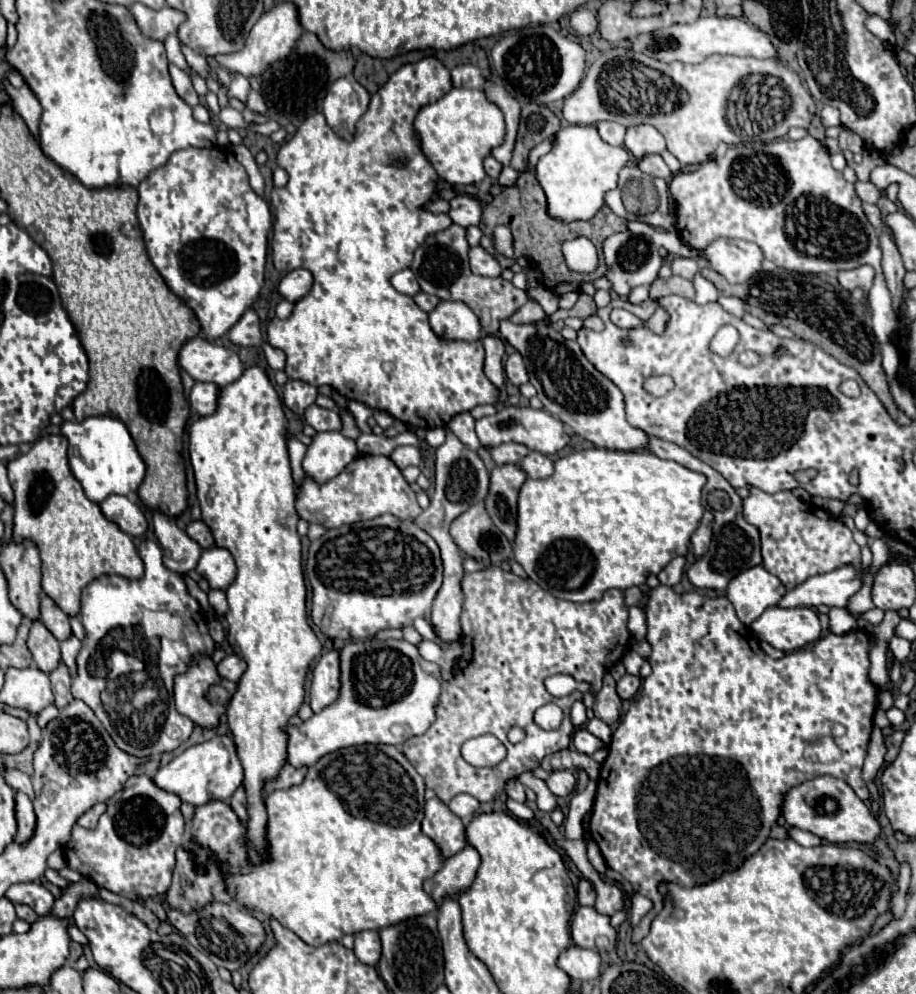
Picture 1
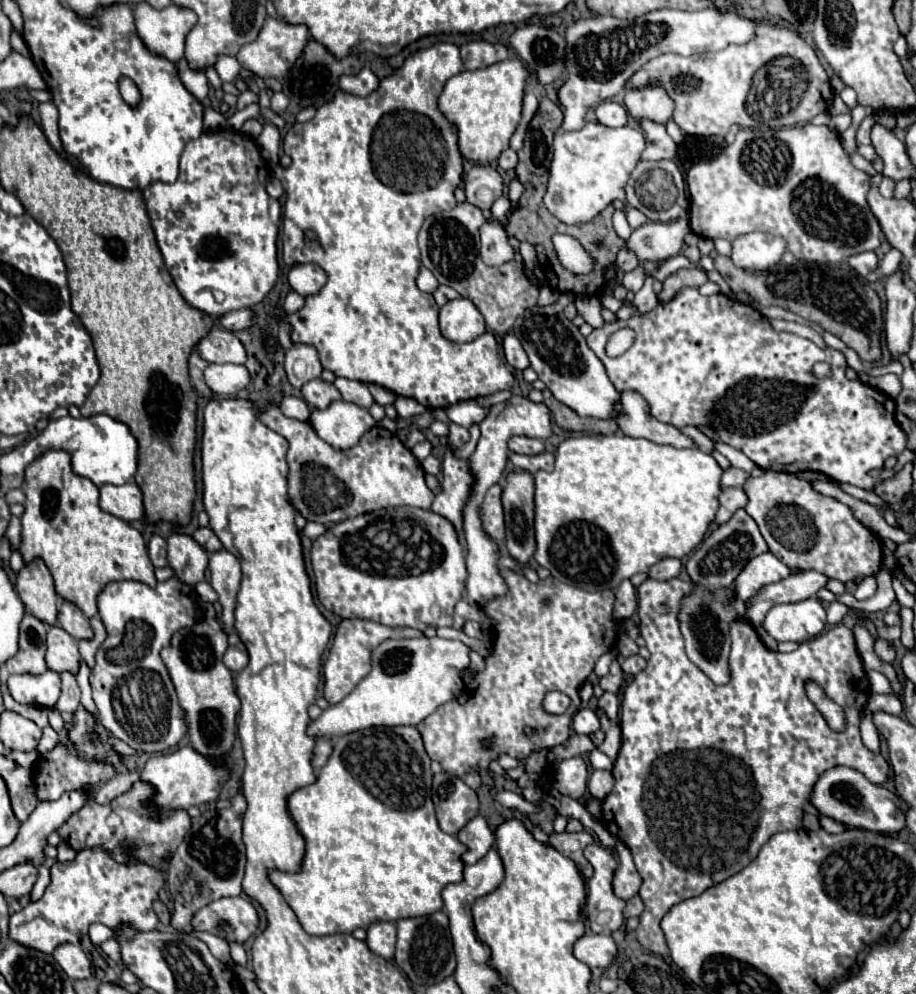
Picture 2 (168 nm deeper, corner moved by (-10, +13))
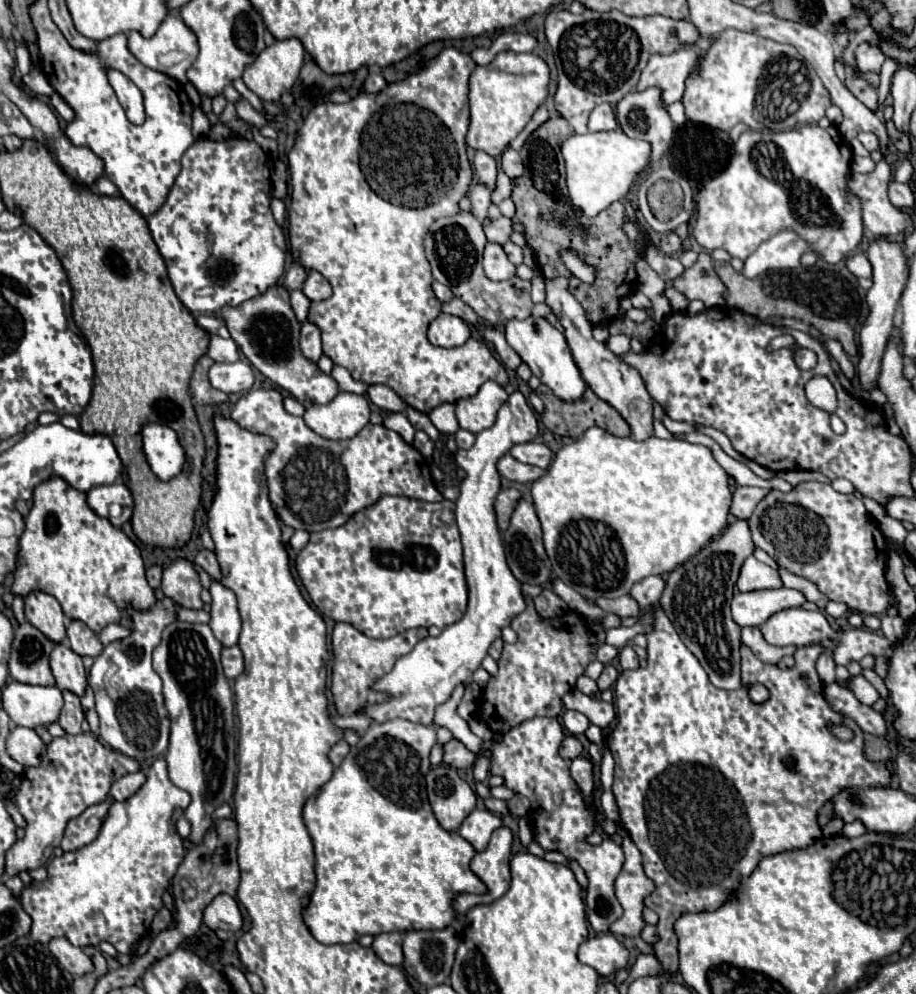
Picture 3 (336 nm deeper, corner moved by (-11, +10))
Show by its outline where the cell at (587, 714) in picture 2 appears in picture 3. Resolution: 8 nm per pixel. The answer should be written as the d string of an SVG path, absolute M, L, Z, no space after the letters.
M565 711L563 713L563 725L569 729L569 733L581 735L581 733L587 731L589 719L583 713L579 713L579 711Z

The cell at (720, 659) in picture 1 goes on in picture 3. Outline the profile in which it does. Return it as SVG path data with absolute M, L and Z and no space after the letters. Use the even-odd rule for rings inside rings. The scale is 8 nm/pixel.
M661 603L655 605L655 617L653 617L653 629L649 633L645 633L647 637L647 669L639 669L639 671L623 671L615 683L615 707L617 707L617 721L615 727L611 729L609 737L607 737L607 745L613 753L615 759L615 783L613 783L613 795L619 807L619 819L621 825L629 831L633 843L637 845L637 849L643 855L643 869L645 875L655 883L655 891L651 895L645 897L645 907L653 909L659 915L659 923L655 925L657 929L657 941L651 943L654 954L661 959L663 971L665 975L675 973L677 971L677 935L673 933L673 921L687 911L699 913L699 911L713 911L717 907L721 907L729 893L733 889L739 887L741 879L751 875L751 871L757 867L757 863L765 857L765 855L773 855L773 853L781 853L787 849L803 849L811 843L815 843L821 837L821 829L817 825L817 811L819 807L829 801L833 795L837 795L843 787L875 787L875 785L889 785L891 781L891 773L887 769L885 763L873 763L867 761L863 755L863 731L861 727L837 713L829 701L823 695L823 681L815 669L819 655L825 651L821 645L807 645L807 647L799 647L795 651L795 667L781 671L777 665L769 665L763 663L759 657L753 655L753 651L745 645L741 645L741 689L737 691L723 691L711 685L705 669L699 665L699 661L693 657L693 653L687 651L687 647L681 643L681 639L677 637L677 631L671 627L669 617L665 615L665 611L661 609ZM761 683L769 689L769 699L763 703L753 703L749 697L749 687ZM827 721L837 721L837 723L845 723L853 729L855 737L847 743L837 741L829 731L827 731Z

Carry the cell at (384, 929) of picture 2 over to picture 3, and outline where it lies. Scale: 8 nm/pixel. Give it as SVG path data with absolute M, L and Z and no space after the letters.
M393 931L393 933L381 933L373 939L373 951L377 953L377 957L381 961L385 961L387 965L401 965L403 961L403 951L401 951L401 933Z

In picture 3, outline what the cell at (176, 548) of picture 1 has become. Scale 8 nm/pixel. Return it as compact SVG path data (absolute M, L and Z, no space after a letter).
M175 559L165 571L163 571L163 583L161 589L167 597L171 597L181 607L202 609L204 606L199 593L201 593L201 581L199 573L195 571L193 561L189 559Z

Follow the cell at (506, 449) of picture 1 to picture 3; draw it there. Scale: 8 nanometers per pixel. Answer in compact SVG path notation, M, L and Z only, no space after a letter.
M537 441L531 443L521 443L521 445L513 445L509 451L517 461L521 463L529 463L529 465L537 465L541 469L547 469L551 463L551 451Z

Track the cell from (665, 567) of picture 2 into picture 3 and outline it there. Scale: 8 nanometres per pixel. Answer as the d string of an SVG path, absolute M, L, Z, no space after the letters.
M649 575L641 581L637 581L637 585L633 585L631 595L639 603L639 609L643 611L647 605L655 605L659 601L663 589L665 589L663 577L661 575Z

